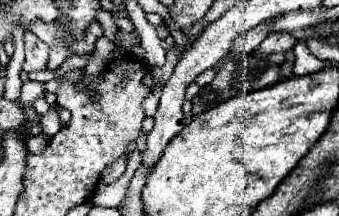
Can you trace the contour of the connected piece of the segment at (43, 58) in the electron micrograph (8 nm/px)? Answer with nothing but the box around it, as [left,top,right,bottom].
[23,31,49,73]

